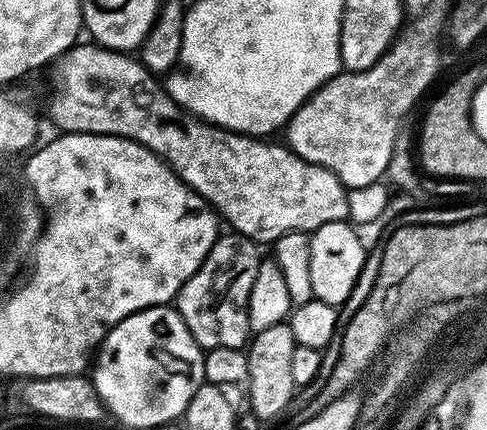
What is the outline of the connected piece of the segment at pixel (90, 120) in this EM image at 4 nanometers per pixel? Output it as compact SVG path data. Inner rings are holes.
M84 42L71 47L65 55L55 60L51 68L52 96L48 99L48 115L54 126L61 127L61 132L117 135L120 139L129 139L150 149L187 187L198 192L235 234L245 236L257 245L272 245L278 237L288 232L311 233L322 225L342 223L349 218L349 188L345 187L341 176L295 155L291 147L283 142L268 143L272 141L244 135L240 131L227 131L225 127L185 114L168 95L161 80L147 71L139 58Z

